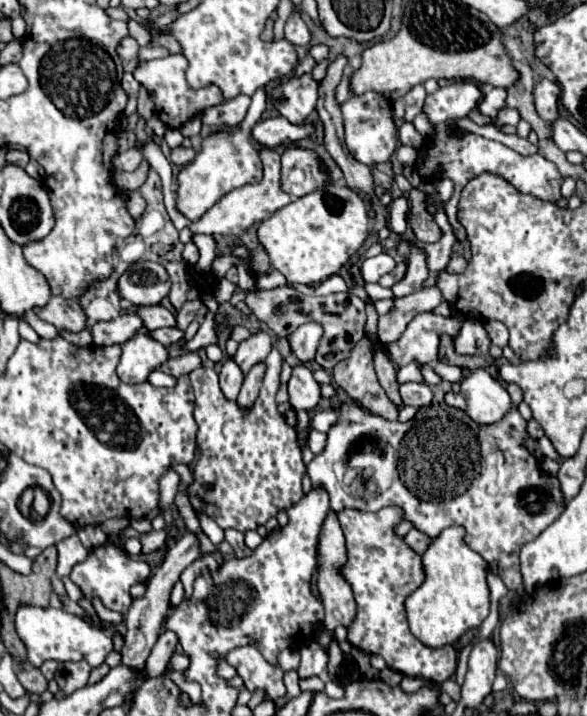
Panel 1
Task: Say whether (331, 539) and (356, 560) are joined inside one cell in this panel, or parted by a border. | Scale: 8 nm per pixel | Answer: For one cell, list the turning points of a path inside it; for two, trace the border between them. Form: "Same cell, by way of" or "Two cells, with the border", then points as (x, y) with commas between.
Two cells, with the border (338, 512), (338, 520), (341, 524), (347, 546), (347, 562), (342, 568), (341, 573), (351, 584), (356, 601), (355, 619), (347, 628)

